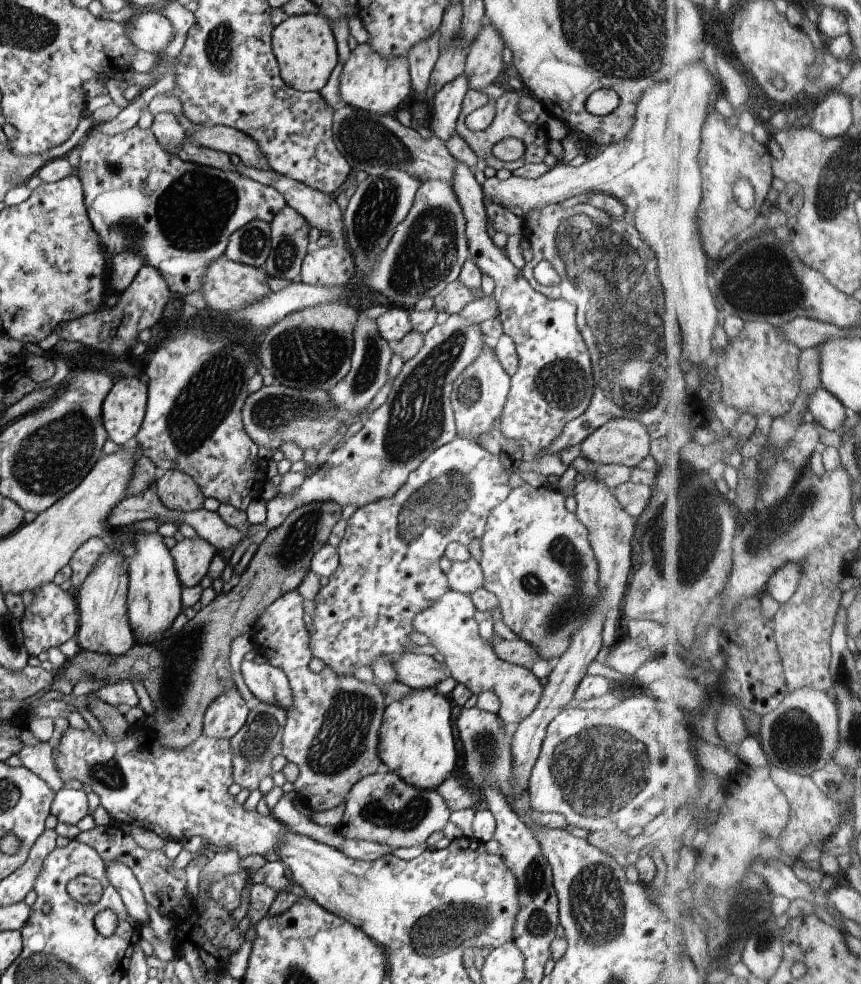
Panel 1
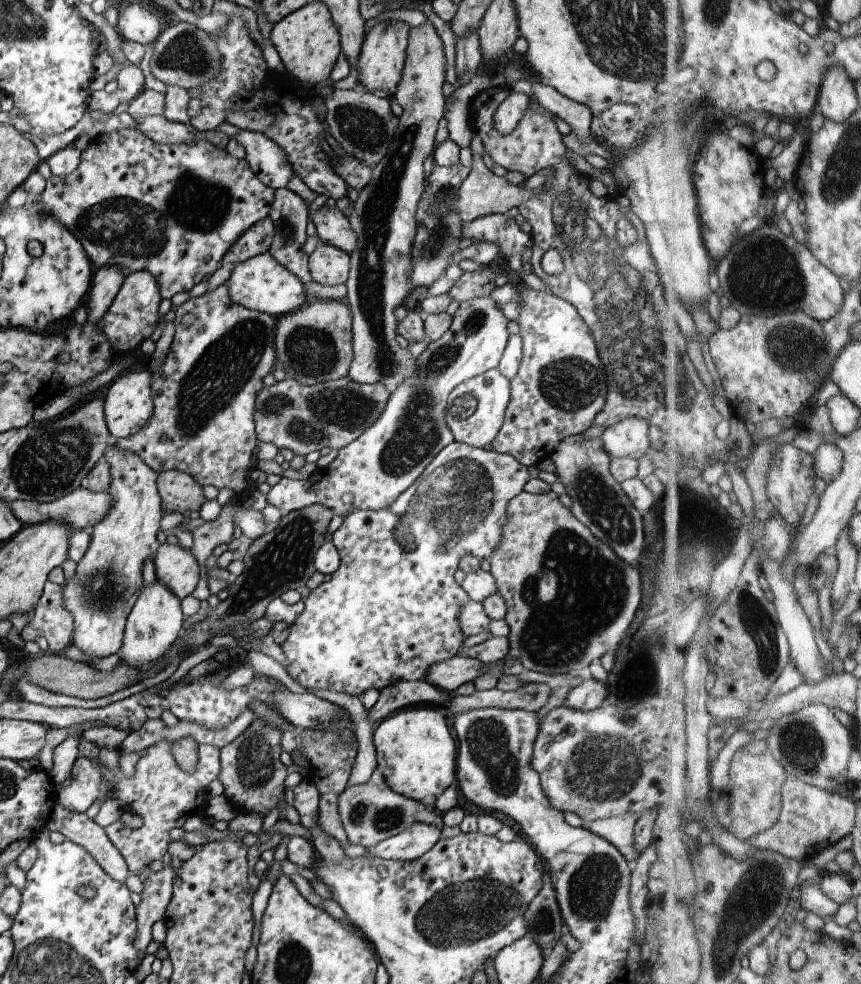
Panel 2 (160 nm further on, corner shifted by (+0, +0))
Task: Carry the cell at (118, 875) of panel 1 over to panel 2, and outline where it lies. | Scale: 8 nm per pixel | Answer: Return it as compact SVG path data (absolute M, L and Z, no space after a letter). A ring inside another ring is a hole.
M57 803L53 808L45 827L49 831L61 832L66 839L79 844L87 850L114 880L125 882L127 864L118 849L110 842L105 828L95 820L90 819L86 813L76 812L64 808Z

